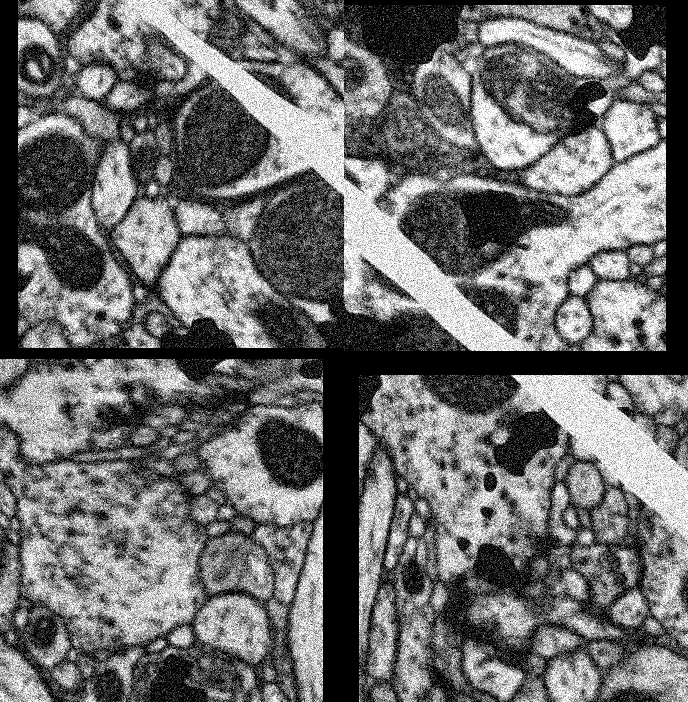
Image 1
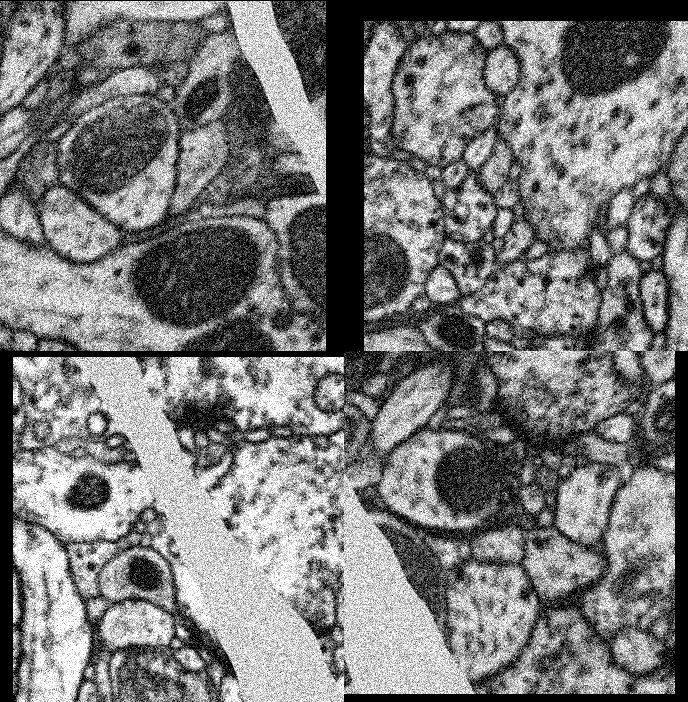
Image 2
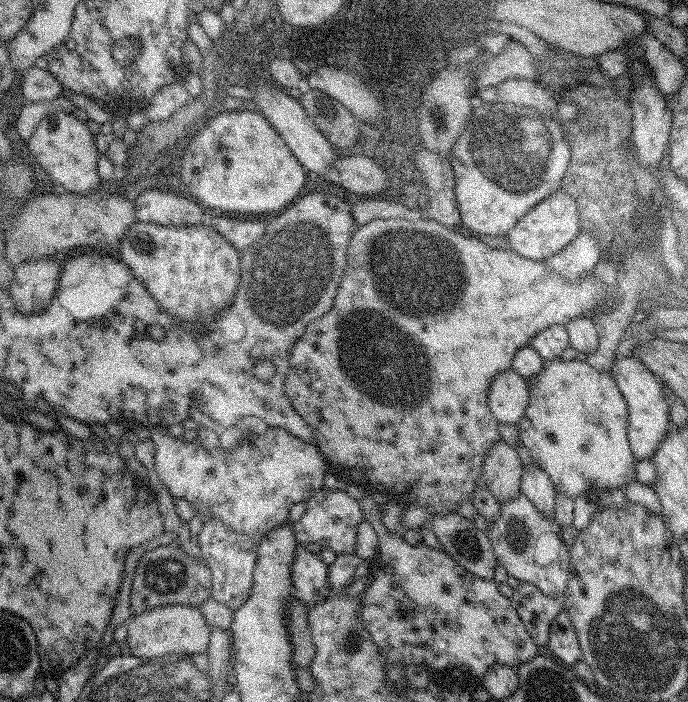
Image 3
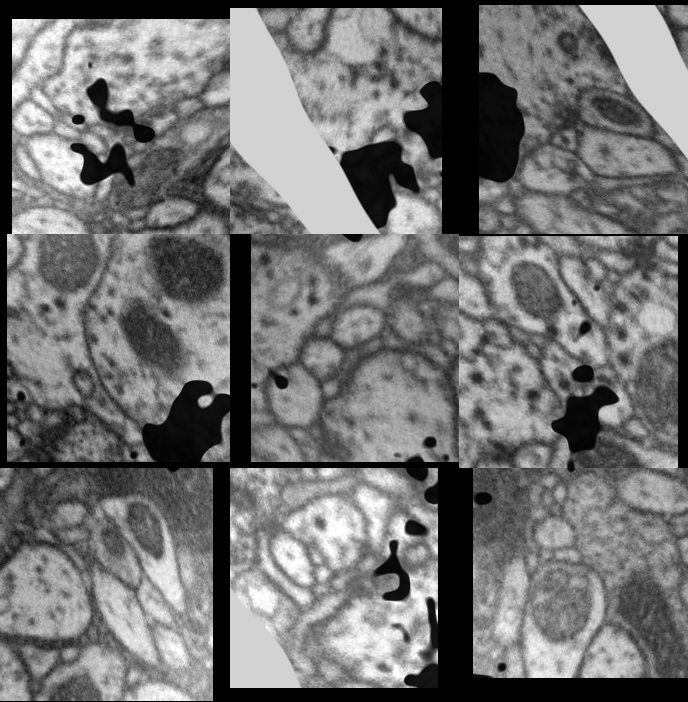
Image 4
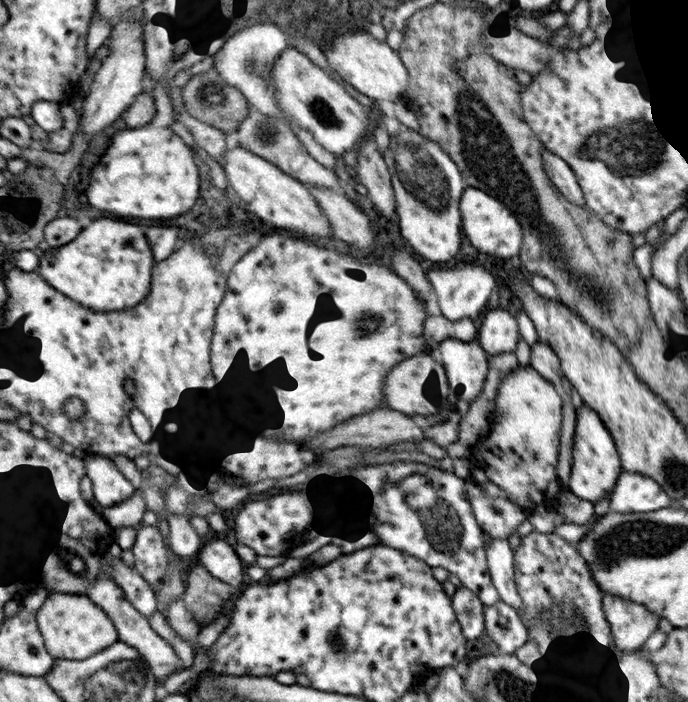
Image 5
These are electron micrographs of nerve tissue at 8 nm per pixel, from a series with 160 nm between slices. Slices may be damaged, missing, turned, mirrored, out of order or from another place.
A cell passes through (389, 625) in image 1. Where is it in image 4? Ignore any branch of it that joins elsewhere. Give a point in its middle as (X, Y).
(289, 555)

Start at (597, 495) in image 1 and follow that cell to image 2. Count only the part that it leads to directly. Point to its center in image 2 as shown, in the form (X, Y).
(495, 172)

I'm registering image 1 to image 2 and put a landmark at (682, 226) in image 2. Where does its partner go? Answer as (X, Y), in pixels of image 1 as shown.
(369, 528)

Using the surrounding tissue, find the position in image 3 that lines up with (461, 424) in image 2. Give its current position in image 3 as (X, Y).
(210, 101)

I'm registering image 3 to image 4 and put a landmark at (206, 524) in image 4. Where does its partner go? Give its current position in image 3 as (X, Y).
(424, 65)

